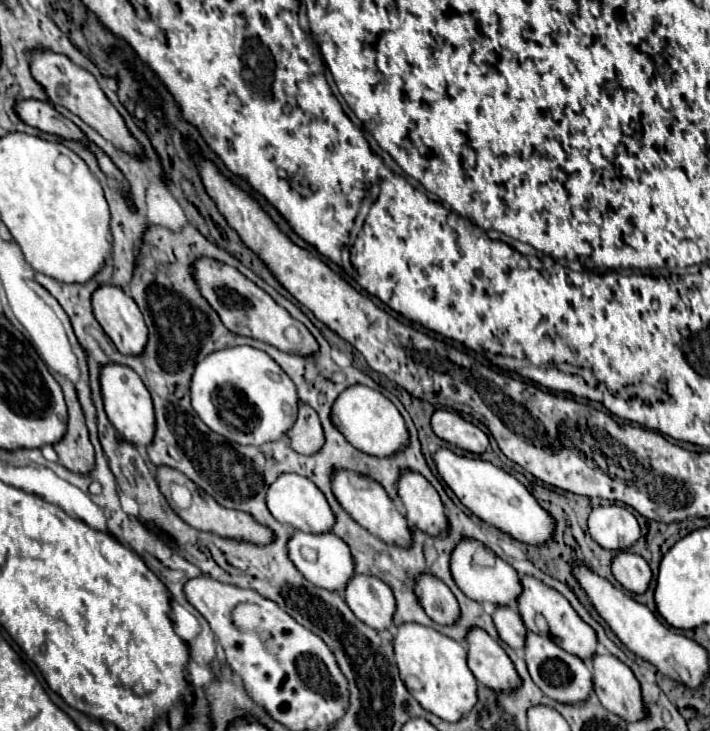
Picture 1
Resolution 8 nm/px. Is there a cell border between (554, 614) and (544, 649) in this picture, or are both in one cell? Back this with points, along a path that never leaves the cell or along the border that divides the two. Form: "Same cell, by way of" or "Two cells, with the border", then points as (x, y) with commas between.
Two cells, with the border (546, 634), (548, 639), (553, 640), (559, 648), (563, 648), (565, 652), (569, 652), (573, 656), (578, 656), (583, 662), (589, 664)

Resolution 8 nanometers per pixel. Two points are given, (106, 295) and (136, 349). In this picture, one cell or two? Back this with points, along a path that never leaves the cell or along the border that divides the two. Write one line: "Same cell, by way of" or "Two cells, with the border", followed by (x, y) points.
Same cell, by way of (131, 342)

